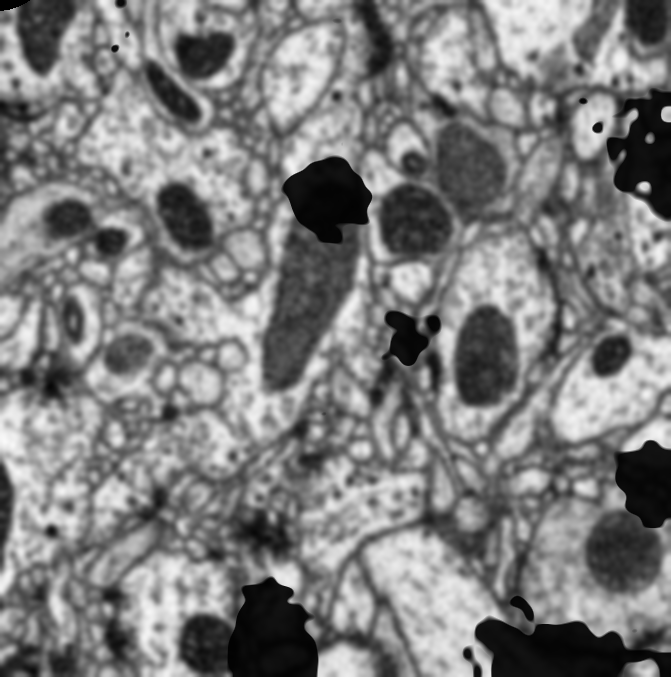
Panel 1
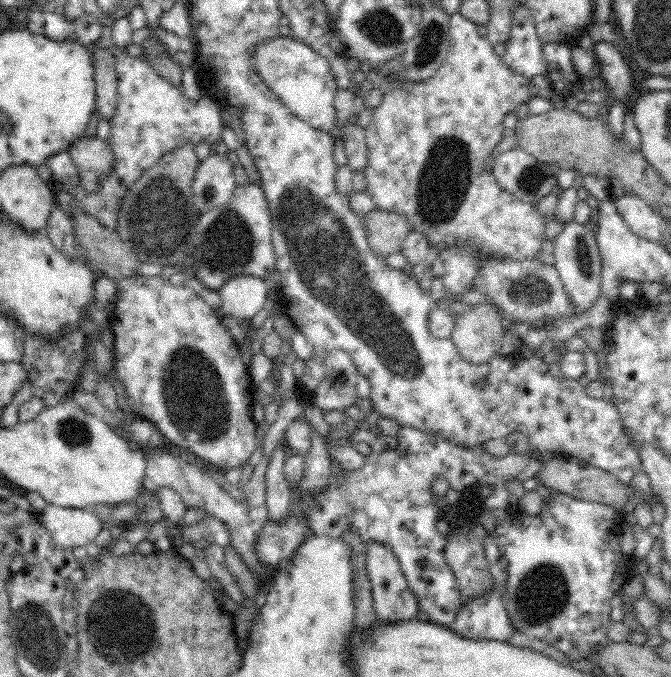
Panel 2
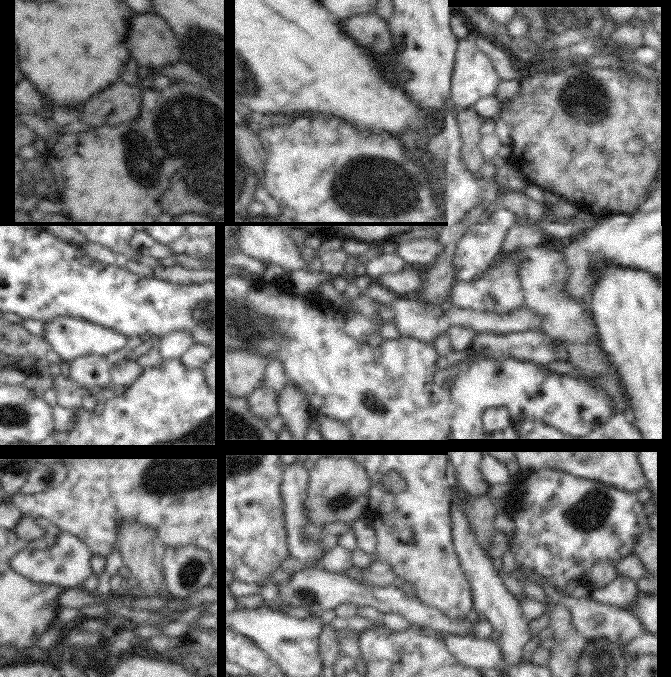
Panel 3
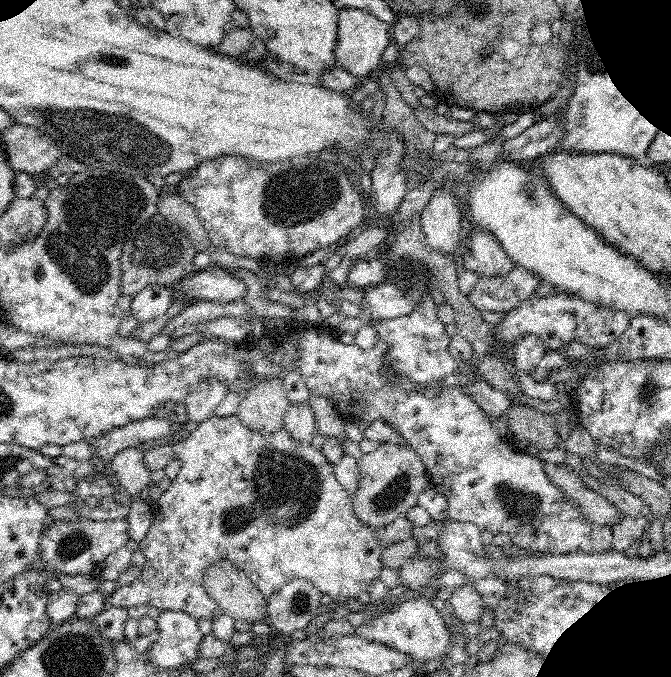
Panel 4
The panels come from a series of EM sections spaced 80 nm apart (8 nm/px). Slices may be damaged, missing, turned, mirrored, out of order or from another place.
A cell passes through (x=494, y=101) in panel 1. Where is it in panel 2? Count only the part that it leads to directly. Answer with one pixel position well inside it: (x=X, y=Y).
(x=93, y=155)

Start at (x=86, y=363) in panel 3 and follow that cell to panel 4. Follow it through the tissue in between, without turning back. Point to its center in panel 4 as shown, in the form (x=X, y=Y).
(x=131, y=473)

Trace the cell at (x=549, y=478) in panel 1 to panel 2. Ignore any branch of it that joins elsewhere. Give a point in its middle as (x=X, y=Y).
(x=212, y=528)

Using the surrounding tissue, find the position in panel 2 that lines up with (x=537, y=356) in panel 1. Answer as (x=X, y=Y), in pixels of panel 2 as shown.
(x=146, y=414)

